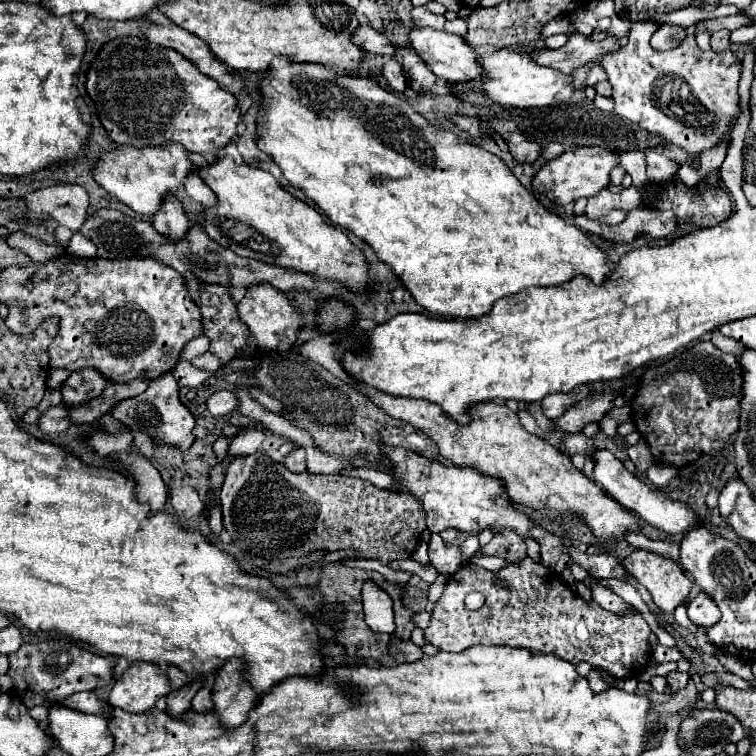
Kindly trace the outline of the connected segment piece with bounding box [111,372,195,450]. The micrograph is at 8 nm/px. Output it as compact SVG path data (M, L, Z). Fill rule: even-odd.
M165 372L165 376L151 380L149 388L143 394L117 402L111 408L111 416L117 418L119 422L123 422L125 426L129 426L131 430L145 432L145 434L153 436L153 440L159 440L159 442L165 442L171 446L179 446L181 450L187 450L195 440L195 436L193 436L195 418L185 408L185 404L179 400L179 384L175 382L171 372Z

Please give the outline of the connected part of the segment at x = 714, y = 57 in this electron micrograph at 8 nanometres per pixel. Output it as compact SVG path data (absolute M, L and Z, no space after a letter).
M633 22L629 42L625 48L613 52L613 56L603 56L601 66L605 68L609 82L613 84L613 98L615 98L615 114L625 120L639 124L649 132L657 132L665 136L669 142L681 146L689 154L701 154L707 148L713 148L729 124L735 122L739 114L739 94L737 84L741 76L741 62L737 56L727 52L701 52L697 48L695 36L687 34L677 48L669 52L657 52L649 44L649 24L647 22Z

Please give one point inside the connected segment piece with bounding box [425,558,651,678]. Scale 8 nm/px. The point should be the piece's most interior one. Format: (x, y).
(536, 610)

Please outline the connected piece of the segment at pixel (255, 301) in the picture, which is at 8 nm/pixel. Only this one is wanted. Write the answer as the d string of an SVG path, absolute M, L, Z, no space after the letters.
M269 282L253 284L253 288L247 288L243 300L237 304L237 312L239 312L241 320L249 326L249 336L253 336L253 342L259 348L267 348L267 350L293 348L297 342L297 336L303 328L303 316L301 316L299 308L281 290L277 290Z

